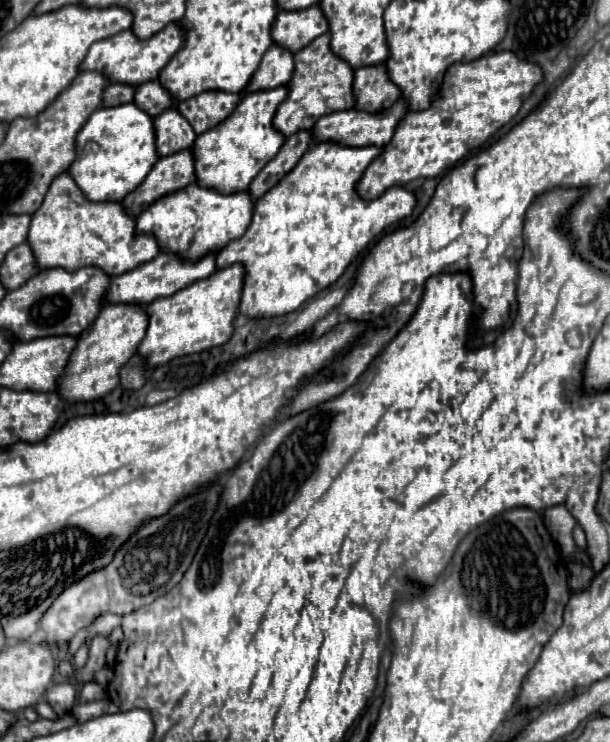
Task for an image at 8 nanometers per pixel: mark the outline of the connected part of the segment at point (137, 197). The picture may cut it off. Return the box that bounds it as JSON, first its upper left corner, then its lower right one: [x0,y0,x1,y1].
[122,148,196,216]

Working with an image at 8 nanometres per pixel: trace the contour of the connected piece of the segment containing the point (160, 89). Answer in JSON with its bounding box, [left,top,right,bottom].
[134,80,174,116]

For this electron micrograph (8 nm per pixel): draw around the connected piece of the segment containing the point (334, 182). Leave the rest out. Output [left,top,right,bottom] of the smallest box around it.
[216,140,416,316]

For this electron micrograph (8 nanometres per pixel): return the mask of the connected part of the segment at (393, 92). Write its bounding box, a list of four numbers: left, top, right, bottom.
[354,64,400,112]

